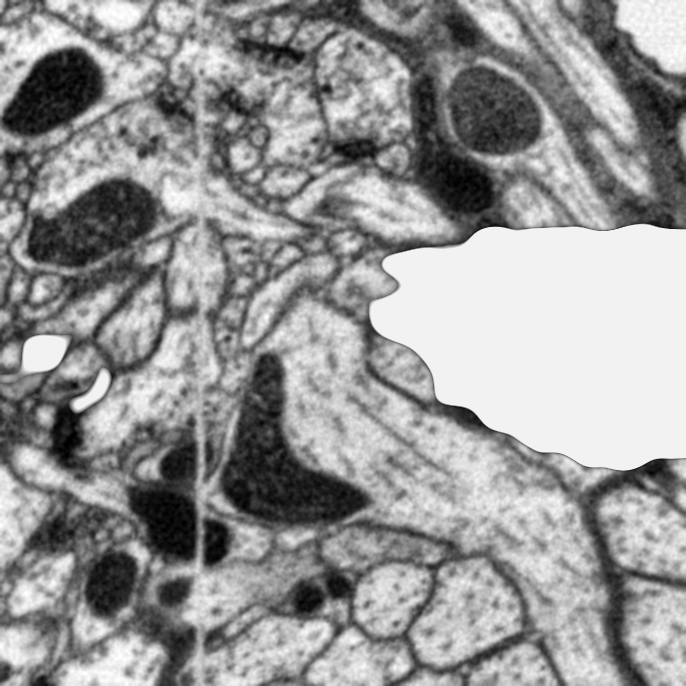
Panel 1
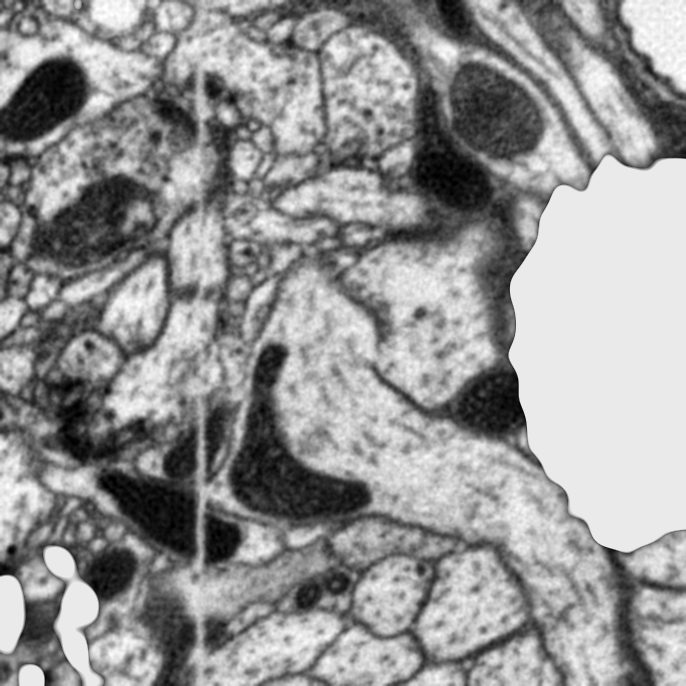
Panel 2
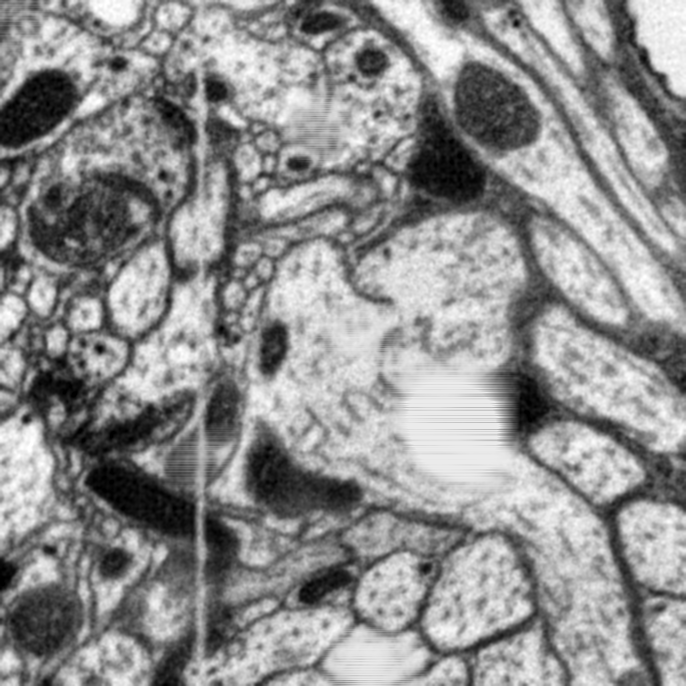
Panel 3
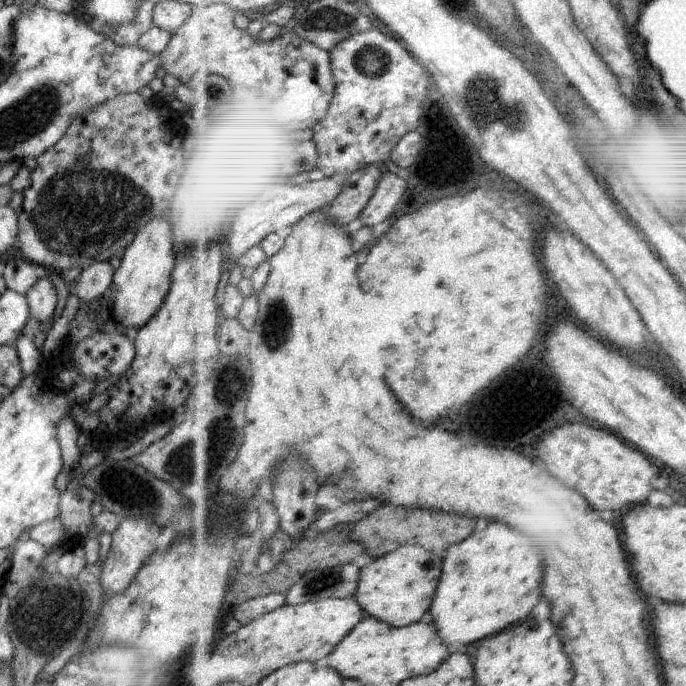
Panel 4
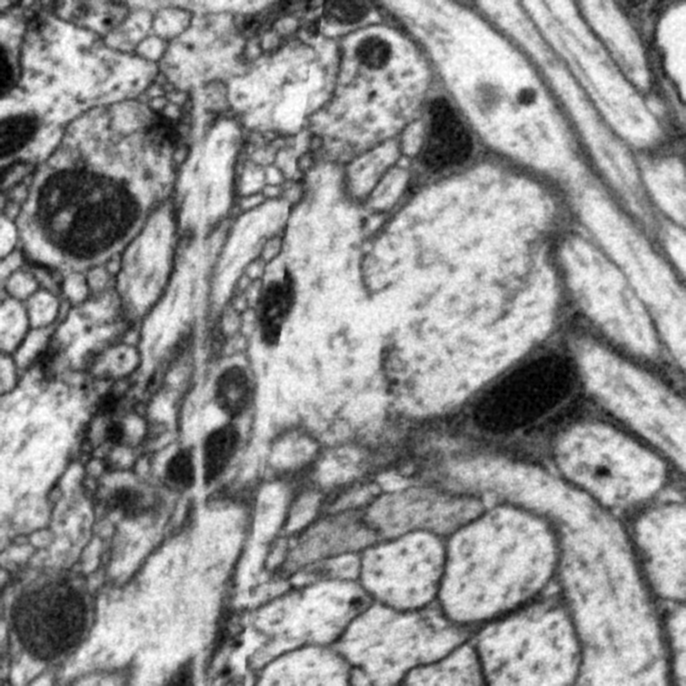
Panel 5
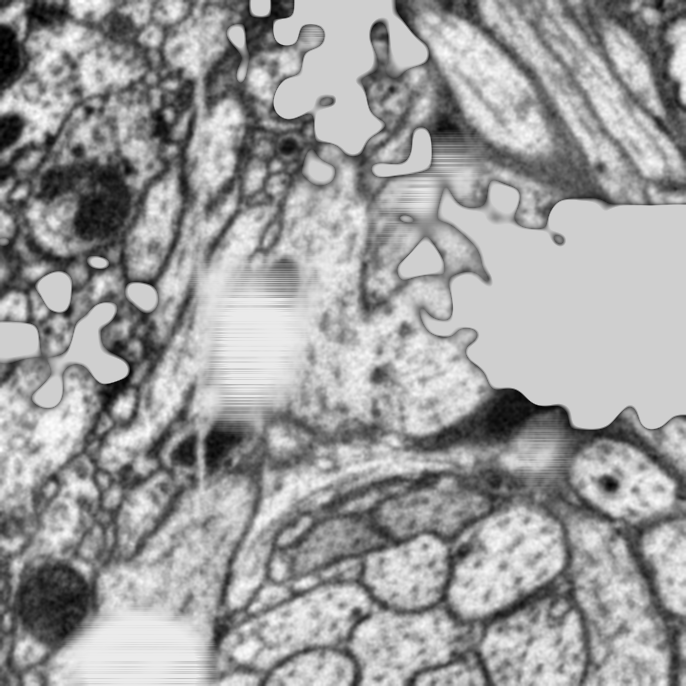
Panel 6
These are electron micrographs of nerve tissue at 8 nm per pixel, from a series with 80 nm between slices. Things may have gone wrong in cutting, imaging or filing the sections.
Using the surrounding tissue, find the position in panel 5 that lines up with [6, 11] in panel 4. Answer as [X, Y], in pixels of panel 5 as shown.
[5, 20]

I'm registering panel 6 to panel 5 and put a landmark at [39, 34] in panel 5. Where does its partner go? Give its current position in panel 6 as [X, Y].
[40, 25]

